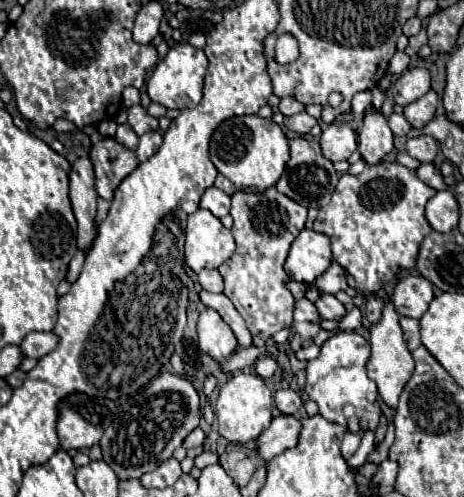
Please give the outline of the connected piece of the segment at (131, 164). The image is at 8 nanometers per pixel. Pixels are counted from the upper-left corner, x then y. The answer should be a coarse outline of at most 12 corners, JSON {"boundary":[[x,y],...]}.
{"boundary":[[115,138],[89,152],[95,190],[113,200],[115,188],[139,166]]}

